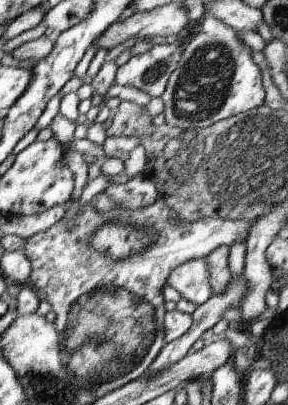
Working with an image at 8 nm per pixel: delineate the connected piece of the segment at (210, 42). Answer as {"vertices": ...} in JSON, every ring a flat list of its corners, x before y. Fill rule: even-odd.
{"vertices":[[202,17,194,35,182,43,182,49,180,63,162,93,164,125,182,131,208,129,218,121,226,121,264,105,262,75,250,59,250,47,246,47,220,19]]}

